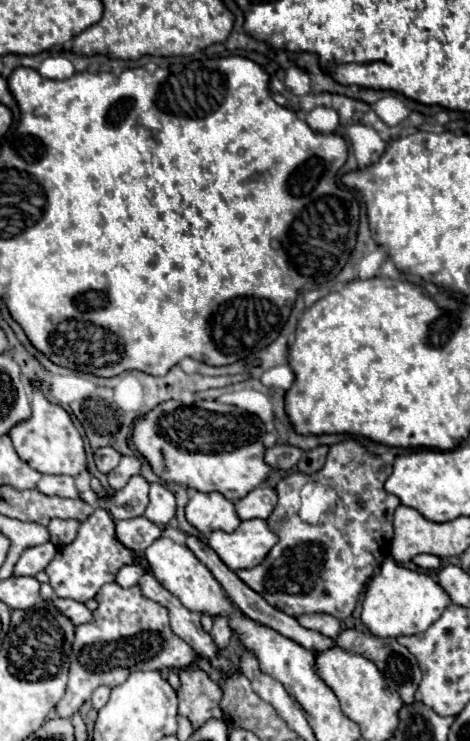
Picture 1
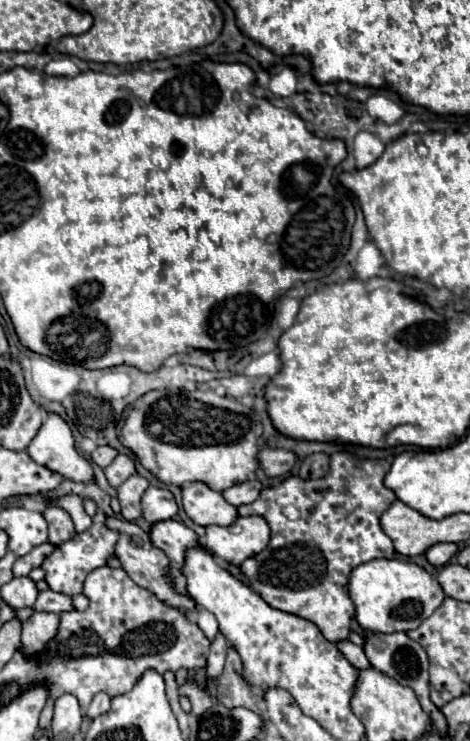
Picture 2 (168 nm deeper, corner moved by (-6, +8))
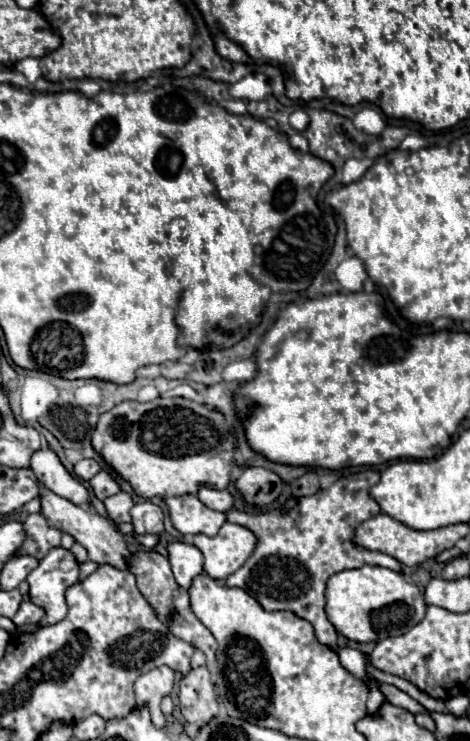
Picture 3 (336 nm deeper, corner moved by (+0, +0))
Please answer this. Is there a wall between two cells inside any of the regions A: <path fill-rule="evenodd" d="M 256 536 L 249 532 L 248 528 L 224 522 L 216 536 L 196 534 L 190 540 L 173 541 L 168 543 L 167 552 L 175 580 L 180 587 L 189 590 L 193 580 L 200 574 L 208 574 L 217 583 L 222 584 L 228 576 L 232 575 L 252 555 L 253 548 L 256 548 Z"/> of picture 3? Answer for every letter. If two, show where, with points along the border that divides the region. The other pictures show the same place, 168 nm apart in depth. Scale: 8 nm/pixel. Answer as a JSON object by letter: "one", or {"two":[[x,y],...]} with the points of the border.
{"A":{"two":[[190,540],[201,553],[203,572]]}}

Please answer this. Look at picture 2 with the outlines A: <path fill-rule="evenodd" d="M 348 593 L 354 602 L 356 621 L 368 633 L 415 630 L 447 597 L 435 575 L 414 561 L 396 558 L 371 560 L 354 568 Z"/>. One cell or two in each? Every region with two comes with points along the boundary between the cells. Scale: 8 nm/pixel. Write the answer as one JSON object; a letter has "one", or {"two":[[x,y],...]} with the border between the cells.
{"A":"one"}

